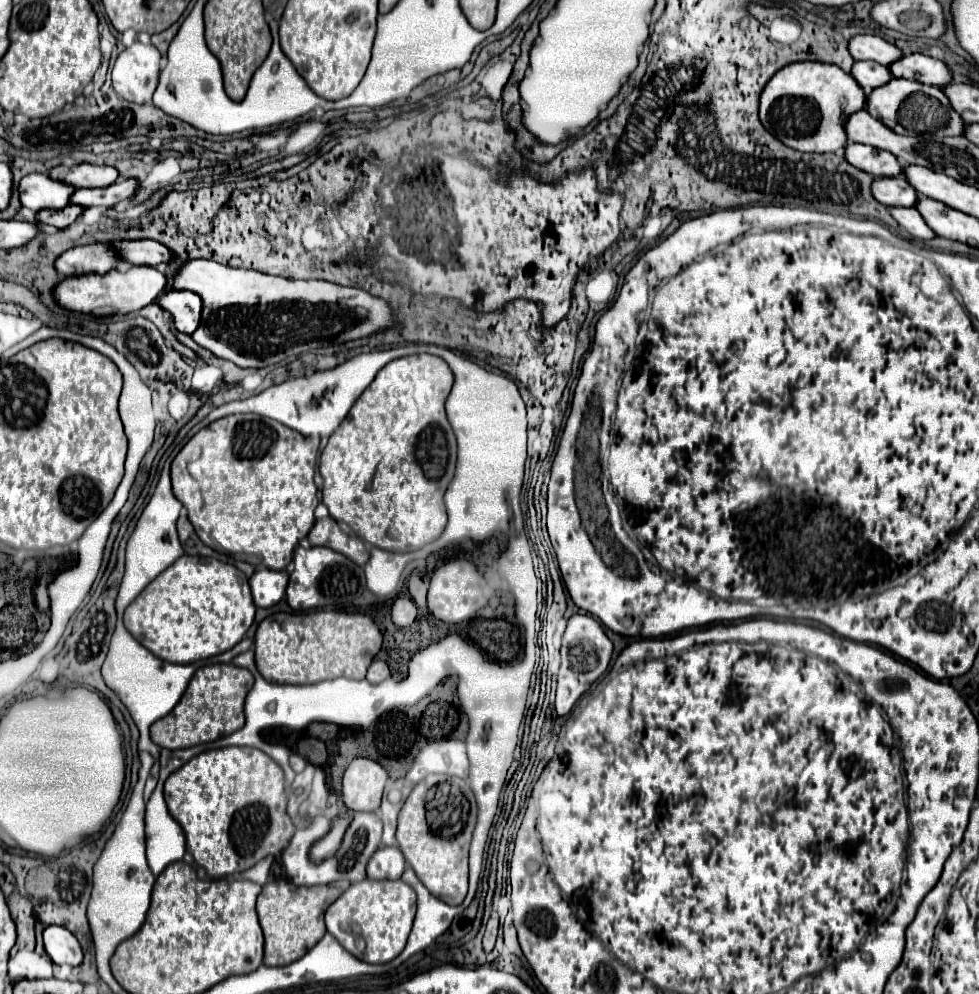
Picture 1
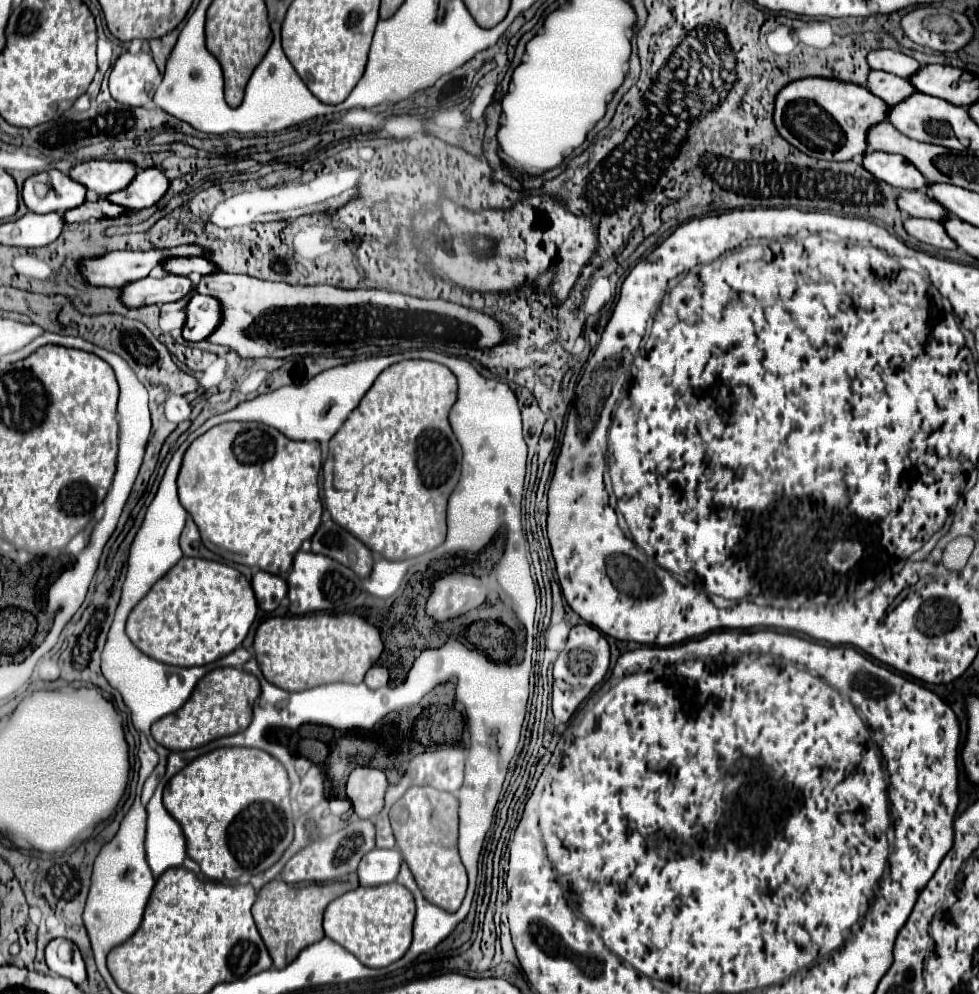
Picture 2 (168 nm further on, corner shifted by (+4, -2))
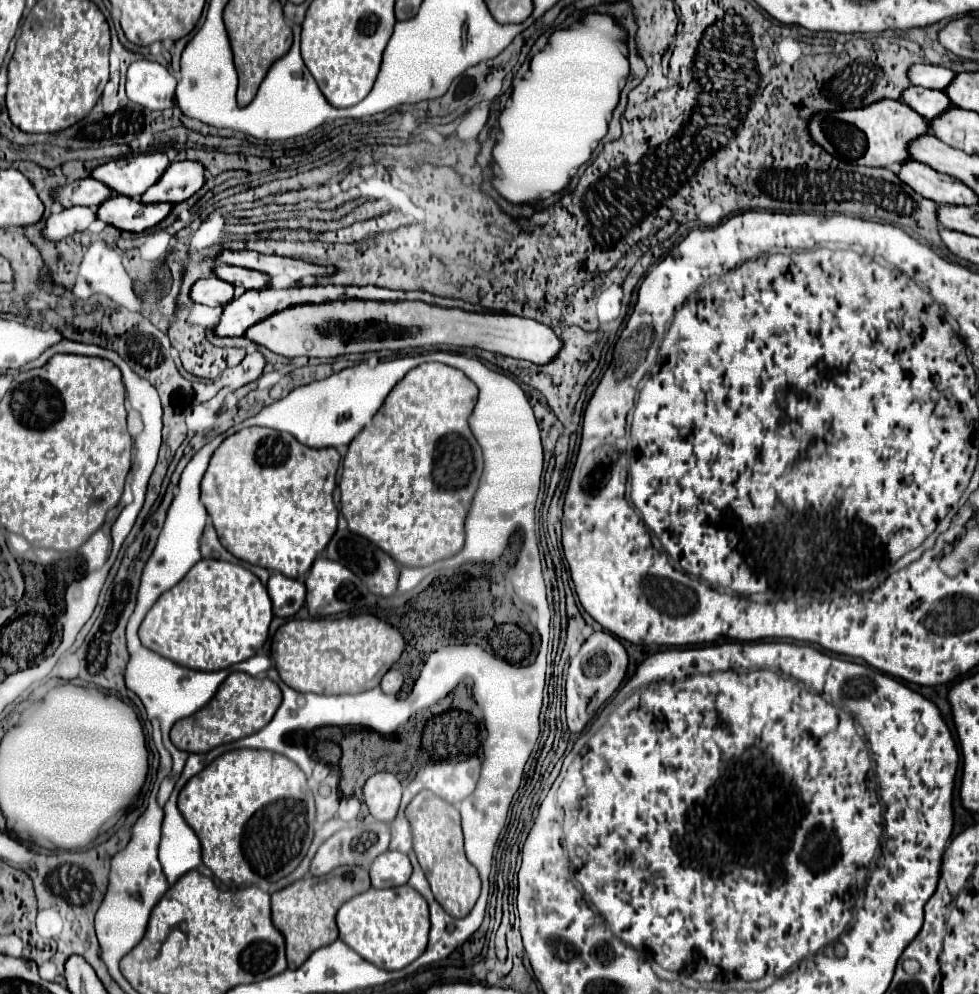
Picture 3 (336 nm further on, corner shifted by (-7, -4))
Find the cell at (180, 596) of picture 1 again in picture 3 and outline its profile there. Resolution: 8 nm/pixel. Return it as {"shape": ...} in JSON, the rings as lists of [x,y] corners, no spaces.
{"shape":[[[199,560],[187,576],[147,612],[139,636],[153,652],[193,670],[223,670],[257,654],[273,620],[265,584],[247,568],[221,560]]]}

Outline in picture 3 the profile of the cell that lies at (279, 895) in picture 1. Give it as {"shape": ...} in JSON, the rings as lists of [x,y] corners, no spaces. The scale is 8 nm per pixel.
{"shape":[[[343,866],[327,874],[325,878],[313,878],[311,874],[303,880],[289,884],[287,888],[275,892],[271,896],[271,910],[273,910],[273,924],[285,936],[287,944],[287,962],[291,970],[297,970],[317,948],[331,944],[339,938],[339,930],[335,924],[335,914],[353,896],[367,892],[371,888],[369,872],[361,866]]]}

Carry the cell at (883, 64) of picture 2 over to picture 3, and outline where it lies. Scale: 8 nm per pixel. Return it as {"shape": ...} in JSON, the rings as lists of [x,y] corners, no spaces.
{"shape":[[[915,64],[909,68],[911,84],[929,88],[929,90],[945,90],[949,82],[953,82],[955,72],[945,66],[933,66],[933,64]]]}

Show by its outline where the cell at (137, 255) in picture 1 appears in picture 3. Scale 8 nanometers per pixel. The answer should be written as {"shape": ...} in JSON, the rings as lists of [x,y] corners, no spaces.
{"shape":[[[219,264],[215,268],[215,276],[233,284],[233,286],[237,286],[237,288],[243,288],[243,290],[263,290],[271,282],[269,274],[239,268],[239,266],[229,266],[229,264]]]}

